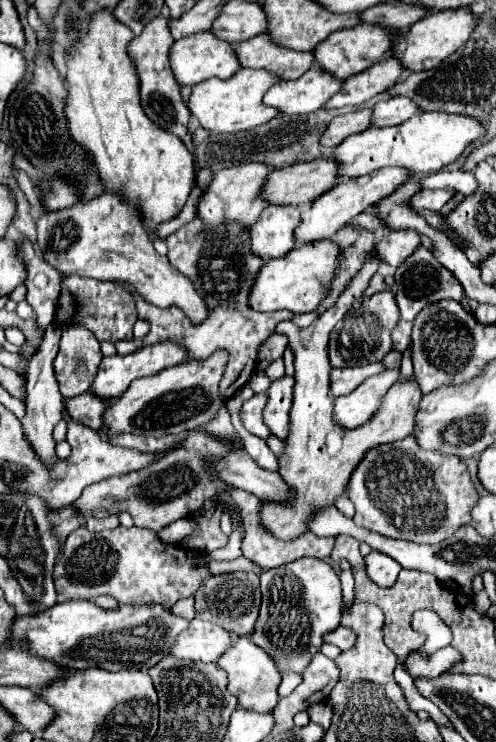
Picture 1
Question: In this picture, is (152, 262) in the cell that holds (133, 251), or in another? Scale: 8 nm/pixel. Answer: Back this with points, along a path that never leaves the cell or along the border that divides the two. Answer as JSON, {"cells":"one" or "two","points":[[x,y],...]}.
{"cells":"one","points":[[143,258]]}

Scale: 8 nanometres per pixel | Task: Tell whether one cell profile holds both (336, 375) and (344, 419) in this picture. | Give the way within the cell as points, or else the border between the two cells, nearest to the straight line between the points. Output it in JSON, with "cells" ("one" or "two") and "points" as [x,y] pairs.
{"cells":"two","points":[[333,399],[349,394],[364,380],[367,380],[370,376],[380,374],[385,369]]}

